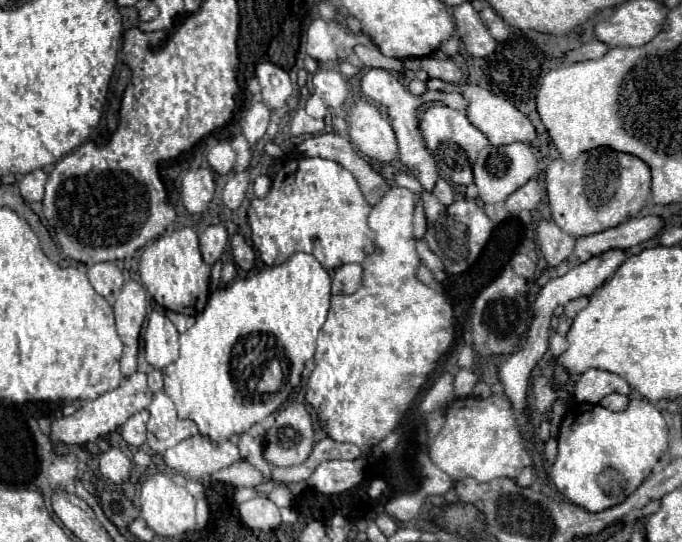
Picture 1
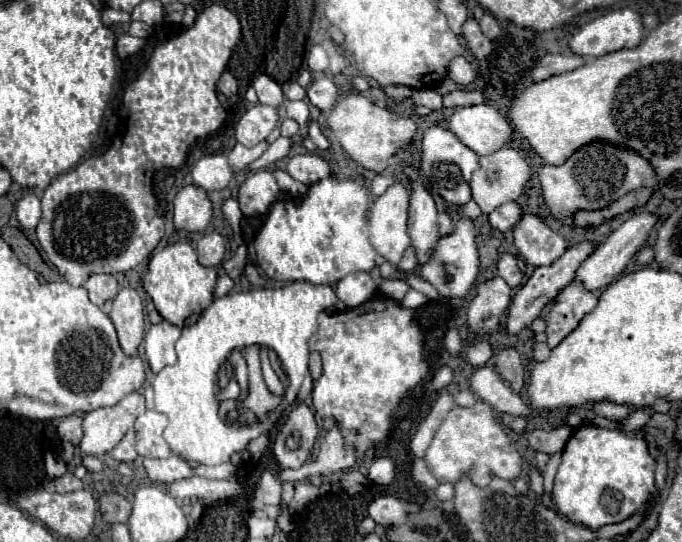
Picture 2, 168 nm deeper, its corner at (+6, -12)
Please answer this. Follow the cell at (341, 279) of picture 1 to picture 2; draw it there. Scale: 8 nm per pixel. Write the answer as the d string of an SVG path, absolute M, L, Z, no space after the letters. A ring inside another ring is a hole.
M354 272L344 276L338 286L336 286L336 296L338 300L348 306L348 308L356 308L362 306L366 300L370 300L376 294L376 284L372 282L368 272Z

